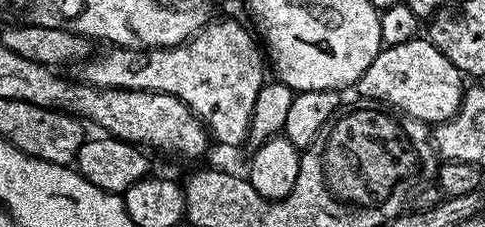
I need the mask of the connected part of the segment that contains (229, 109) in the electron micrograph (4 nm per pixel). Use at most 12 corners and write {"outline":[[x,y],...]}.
{"outline":[[213,20],[172,48],[83,62],[99,89],[174,95],[243,146],[266,84],[261,46]]}

